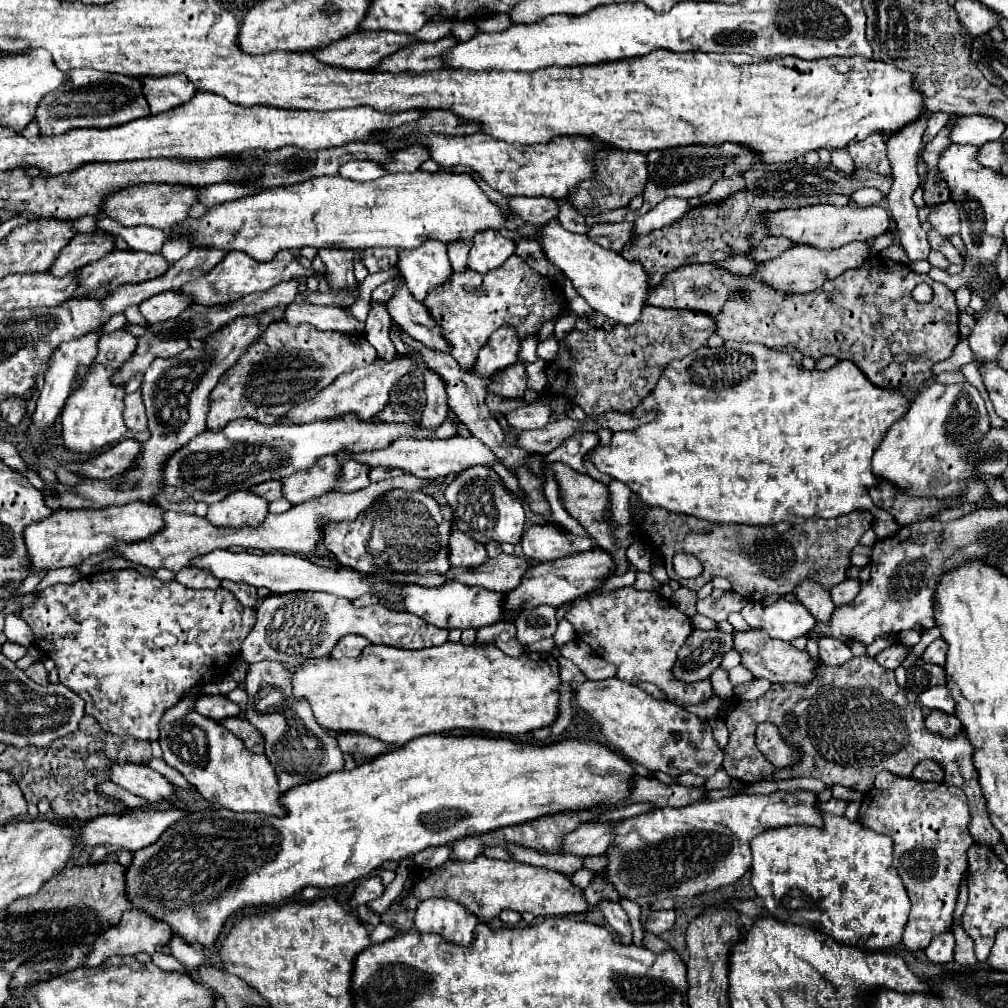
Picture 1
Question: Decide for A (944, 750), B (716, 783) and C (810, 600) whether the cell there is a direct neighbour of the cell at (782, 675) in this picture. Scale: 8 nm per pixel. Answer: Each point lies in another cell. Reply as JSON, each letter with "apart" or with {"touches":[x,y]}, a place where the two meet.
{"A":{"touches":[798,683]},"B":"apart","C":"apart"}

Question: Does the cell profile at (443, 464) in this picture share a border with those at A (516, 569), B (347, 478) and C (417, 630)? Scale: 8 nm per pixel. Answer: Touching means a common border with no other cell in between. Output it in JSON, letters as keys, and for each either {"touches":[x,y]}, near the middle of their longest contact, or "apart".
{"A":"apart","B":{"touches":[359,461]},"C":"apart"}

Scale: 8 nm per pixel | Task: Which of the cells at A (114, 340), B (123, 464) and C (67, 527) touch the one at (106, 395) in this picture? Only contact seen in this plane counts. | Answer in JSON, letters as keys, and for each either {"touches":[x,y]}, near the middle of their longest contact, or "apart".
{"A":{"touches":[106,365]},"B":{"touches":[110,446]},"C":"apart"}

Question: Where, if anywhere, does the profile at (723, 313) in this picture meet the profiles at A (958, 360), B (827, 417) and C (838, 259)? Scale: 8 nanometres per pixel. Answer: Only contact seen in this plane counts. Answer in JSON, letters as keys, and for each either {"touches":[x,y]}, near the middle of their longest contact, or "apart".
{"A":{"touches":[944,359]},"B":{"touches":[867,376]},"C":{"touches":[808,291]}}

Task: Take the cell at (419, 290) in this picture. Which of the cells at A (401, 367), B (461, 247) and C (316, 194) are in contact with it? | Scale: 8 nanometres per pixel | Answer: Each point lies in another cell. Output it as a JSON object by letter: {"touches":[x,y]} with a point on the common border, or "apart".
{"A":"apart","B":{"touches":[448,259]},"C":{"touches":[422,243]}}

